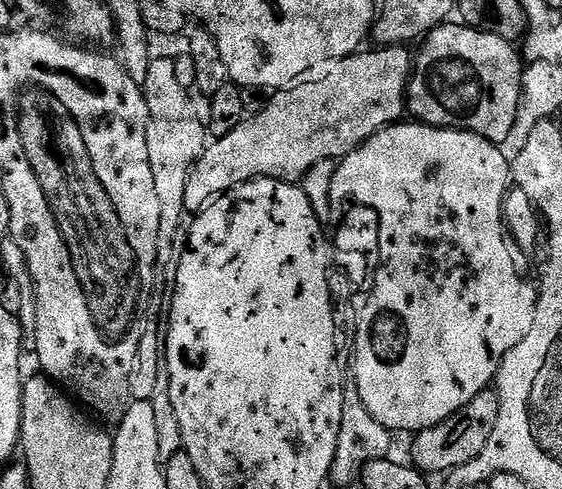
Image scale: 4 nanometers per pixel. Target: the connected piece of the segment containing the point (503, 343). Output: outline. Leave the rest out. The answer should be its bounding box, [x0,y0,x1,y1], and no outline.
[336,122,531,433]

